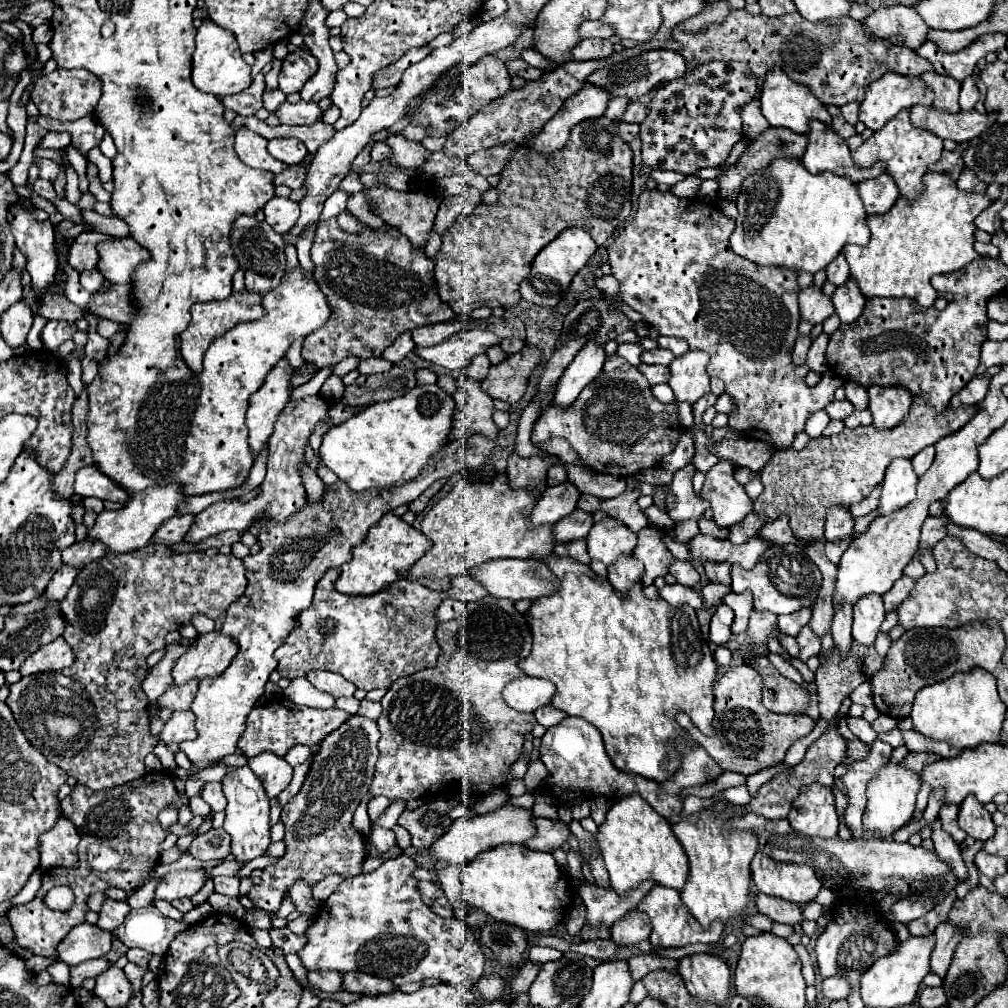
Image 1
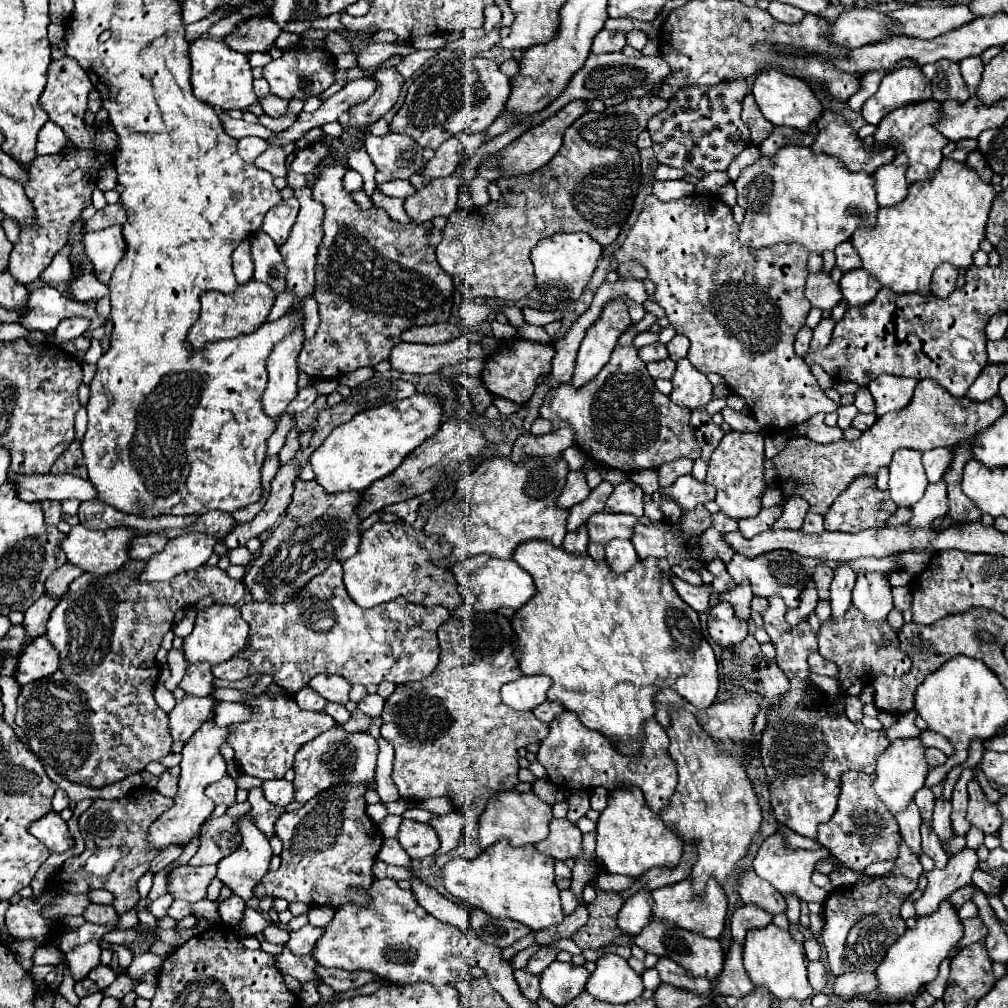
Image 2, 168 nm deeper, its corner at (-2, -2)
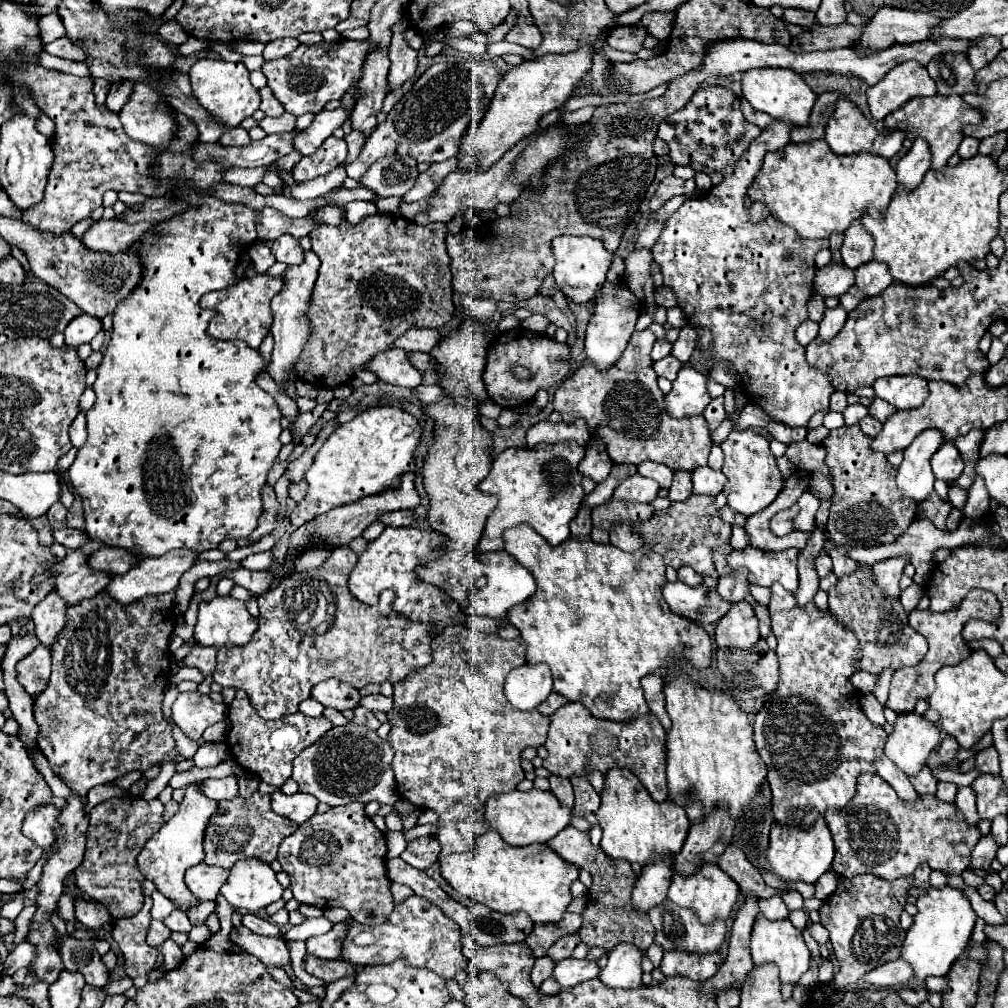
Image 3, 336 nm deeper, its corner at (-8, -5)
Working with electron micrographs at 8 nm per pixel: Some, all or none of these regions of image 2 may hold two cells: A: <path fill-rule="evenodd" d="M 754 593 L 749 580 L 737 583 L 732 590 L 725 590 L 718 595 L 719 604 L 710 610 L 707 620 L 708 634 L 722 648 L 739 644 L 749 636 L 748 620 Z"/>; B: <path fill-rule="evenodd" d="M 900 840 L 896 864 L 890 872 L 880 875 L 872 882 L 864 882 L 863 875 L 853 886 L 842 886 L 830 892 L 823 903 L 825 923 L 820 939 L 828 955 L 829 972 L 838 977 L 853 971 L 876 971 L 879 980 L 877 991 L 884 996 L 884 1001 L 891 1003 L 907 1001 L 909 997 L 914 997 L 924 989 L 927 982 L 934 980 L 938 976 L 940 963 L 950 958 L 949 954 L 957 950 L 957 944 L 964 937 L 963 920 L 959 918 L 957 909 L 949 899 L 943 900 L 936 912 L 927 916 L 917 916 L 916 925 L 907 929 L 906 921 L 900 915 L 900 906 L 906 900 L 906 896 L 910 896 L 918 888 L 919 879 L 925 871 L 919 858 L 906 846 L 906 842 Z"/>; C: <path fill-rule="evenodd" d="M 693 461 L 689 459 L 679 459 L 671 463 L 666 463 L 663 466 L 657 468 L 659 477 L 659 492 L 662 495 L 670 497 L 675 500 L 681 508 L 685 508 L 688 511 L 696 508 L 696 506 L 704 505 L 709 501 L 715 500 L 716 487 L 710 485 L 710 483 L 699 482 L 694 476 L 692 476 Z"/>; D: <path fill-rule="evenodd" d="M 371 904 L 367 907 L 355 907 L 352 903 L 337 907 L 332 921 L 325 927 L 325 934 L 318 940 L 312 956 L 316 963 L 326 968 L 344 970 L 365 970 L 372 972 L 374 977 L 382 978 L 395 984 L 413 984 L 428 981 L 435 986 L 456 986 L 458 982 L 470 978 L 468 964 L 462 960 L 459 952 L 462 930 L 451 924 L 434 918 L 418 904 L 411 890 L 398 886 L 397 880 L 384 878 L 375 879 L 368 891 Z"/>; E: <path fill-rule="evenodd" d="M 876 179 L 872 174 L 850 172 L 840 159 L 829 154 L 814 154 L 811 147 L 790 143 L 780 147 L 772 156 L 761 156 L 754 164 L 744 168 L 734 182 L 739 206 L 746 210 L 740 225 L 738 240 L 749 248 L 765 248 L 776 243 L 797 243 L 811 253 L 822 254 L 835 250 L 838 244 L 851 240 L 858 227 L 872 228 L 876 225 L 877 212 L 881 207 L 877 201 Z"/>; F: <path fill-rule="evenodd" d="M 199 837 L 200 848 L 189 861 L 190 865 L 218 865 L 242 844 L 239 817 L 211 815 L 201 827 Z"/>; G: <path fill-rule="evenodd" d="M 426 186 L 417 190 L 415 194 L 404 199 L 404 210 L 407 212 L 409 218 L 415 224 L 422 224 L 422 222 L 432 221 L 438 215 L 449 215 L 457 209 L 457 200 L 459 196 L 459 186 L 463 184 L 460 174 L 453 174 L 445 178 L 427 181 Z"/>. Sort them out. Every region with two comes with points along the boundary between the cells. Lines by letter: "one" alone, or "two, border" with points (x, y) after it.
A: two, border (720, 601), (728, 602), (736, 614), (747, 621)
B: two, border (907, 929), (885, 951), (876, 970)
C: two, border (690, 474), (682, 474), (674, 483), (659, 489)
D: one
E: one
F: one
G: one

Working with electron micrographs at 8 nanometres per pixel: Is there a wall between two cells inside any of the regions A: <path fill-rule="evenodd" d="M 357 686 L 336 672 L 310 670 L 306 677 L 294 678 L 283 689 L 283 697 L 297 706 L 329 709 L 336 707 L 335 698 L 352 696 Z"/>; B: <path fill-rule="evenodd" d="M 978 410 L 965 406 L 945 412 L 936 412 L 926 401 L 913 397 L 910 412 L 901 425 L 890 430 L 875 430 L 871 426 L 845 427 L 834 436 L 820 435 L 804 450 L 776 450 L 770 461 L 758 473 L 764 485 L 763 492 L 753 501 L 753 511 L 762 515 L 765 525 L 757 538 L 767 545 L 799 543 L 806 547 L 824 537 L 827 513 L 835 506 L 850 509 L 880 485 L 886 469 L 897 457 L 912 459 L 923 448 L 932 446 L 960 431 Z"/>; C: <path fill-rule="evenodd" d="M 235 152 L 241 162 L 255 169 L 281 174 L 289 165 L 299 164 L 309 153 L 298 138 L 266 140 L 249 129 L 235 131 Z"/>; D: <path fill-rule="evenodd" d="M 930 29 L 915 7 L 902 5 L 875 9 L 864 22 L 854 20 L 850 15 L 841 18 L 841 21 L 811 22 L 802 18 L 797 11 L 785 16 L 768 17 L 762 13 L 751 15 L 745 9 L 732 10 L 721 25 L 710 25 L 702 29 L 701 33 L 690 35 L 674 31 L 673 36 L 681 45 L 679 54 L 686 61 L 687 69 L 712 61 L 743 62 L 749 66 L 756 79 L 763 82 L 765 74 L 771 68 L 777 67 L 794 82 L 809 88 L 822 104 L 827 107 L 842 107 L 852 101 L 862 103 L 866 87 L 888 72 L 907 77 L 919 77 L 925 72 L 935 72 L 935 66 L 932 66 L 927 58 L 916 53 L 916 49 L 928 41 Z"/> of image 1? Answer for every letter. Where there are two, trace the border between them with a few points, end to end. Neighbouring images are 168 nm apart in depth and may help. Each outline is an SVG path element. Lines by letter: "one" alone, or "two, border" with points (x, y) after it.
A: two, border (304, 677), (317, 689), (326, 691), (334, 698)
B: two, border (765, 523), (784, 514), (788, 518), (789, 528), (798, 542)
C: two, border (268, 140), (267, 150), (279, 160), (289, 164)
D: two, border (863, 22), (862, 24), (868, 33), (884, 37), (898, 45), (905, 44), (915, 51)

